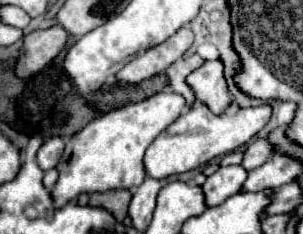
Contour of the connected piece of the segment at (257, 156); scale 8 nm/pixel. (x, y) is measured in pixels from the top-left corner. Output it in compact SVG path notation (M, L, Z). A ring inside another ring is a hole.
M257 139L253 141L247 149L245 149L245 159L243 159L243 167L247 171L257 169L259 165L263 165L269 157L273 155L273 145L267 139Z

